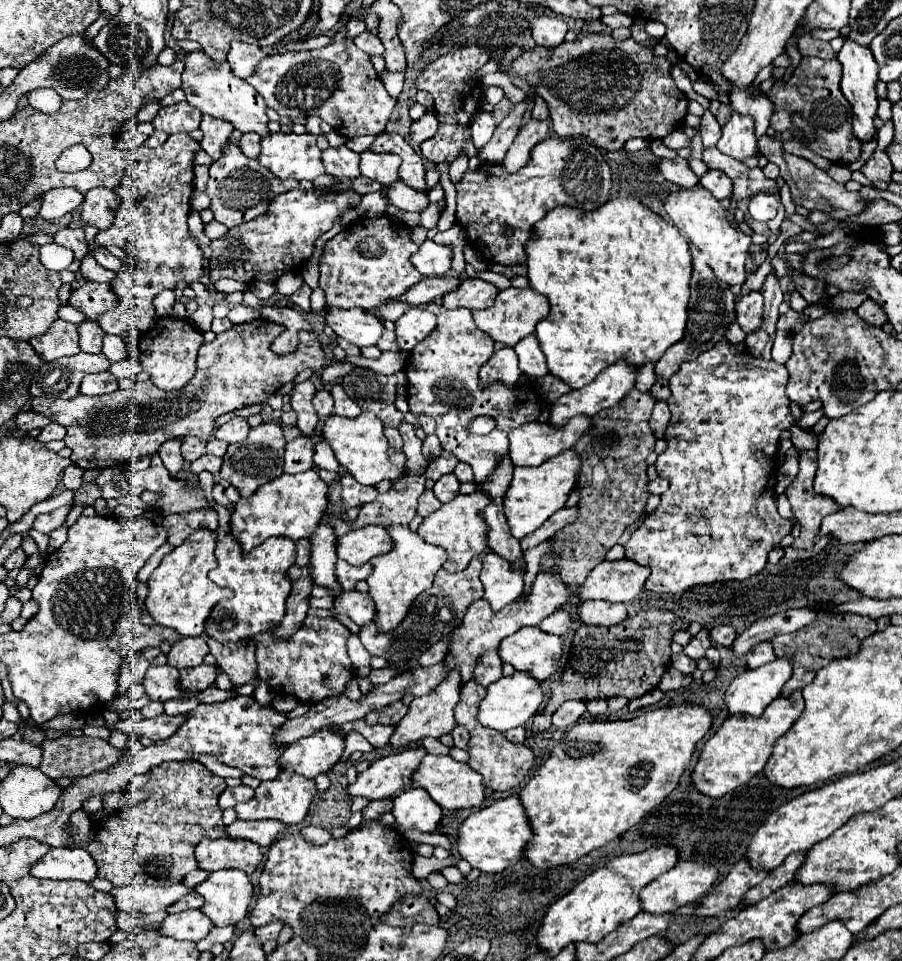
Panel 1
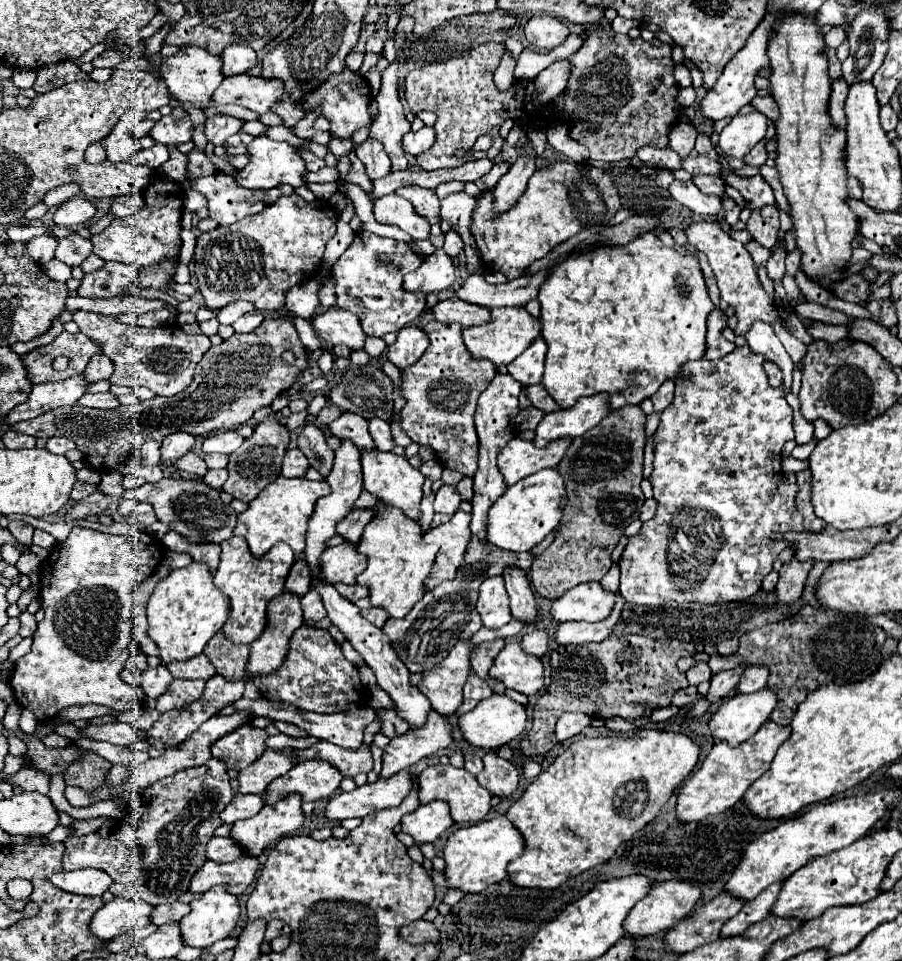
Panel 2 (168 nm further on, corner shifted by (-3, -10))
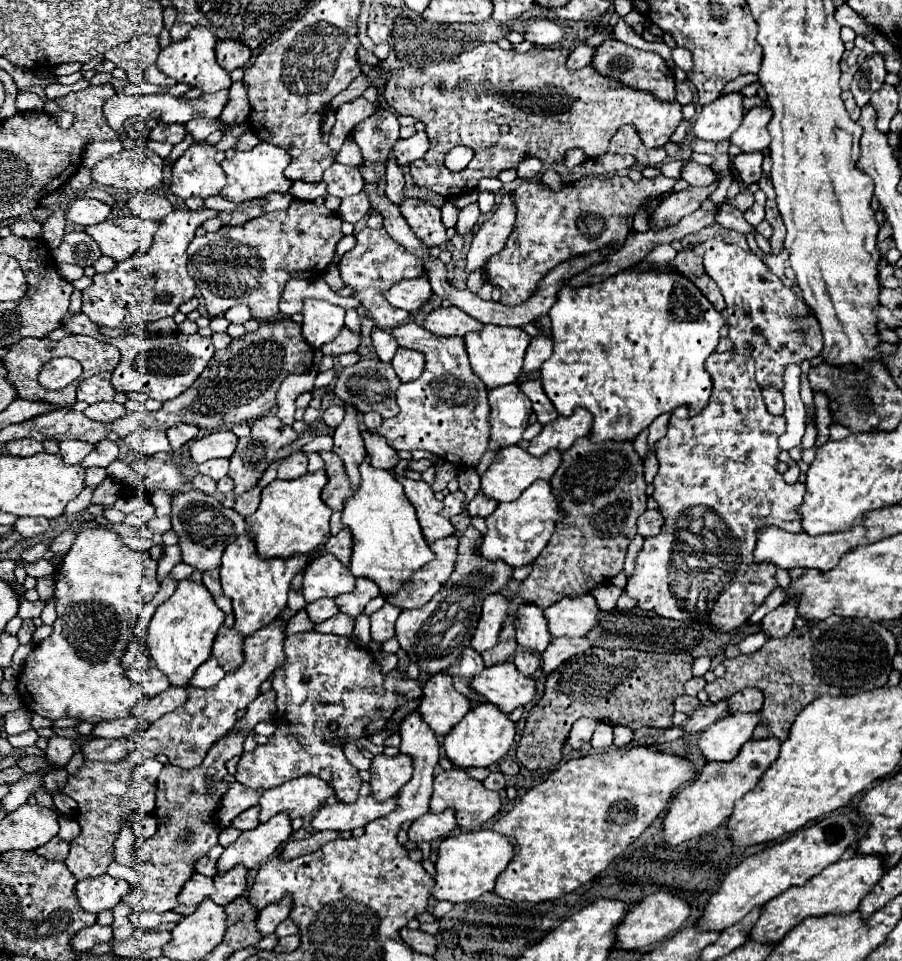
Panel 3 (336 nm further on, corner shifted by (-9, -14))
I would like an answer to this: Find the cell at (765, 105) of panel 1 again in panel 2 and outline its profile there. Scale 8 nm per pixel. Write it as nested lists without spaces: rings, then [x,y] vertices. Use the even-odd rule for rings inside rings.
[[[760,142],[756,148],[752,148],[752,150],[746,154],[744,162],[746,162],[748,166],[762,166],[762,164],[766,162],[766,148],[764,148],[764,142]]]

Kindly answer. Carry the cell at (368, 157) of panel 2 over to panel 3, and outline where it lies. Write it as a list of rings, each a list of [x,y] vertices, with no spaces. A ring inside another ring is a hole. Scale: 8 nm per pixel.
[[[380,110],[354,128],[354,142],[366,162],[382,164],[388,160],[392,144],[400,138],[398,130],[398,116],[390,110]]]

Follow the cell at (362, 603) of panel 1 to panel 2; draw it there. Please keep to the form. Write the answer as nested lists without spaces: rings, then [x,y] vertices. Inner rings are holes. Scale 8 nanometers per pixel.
[[[368,608],[368,610],[362,610],[362,616],[374,624],[376,628],[382,628],[384,622],[388,620],[388,612],[384,612],[384,608]]]

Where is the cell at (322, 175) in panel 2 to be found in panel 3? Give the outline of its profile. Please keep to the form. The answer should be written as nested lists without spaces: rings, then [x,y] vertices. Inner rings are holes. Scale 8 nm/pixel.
[[[296,180],[290,188],[290,194],[294,198],[300,198],[300,200],[316,200],[318,196],[326,196],[328,194],[328,186],[324,182],[300,182]]]

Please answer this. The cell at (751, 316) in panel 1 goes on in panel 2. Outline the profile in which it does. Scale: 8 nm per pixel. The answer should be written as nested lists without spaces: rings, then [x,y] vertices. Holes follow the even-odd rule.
[[[754,324],[754,328],[746,334],[746,340],[748,340],[748,346],[754,352],[762,352],[766,356],[766,360],[778,364],[778,368],[782,370],[784,394],[788,394],[790,392],[790,386],[792,386],[794,362],[788,356],[788,352],[784,350],[784,346],[778,340],[778,336],[774,334],[774,330],[768,324]]]

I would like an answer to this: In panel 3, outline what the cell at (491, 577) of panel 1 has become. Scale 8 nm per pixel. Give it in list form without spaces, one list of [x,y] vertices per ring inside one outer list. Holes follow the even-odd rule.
[[[490,594],[484,600],[482,606],[482,618],[478,622],[478,628],[472,638],[472,648],[478,652],[484,652],[492,646],[496,646],[496,640],[500,636],[500,628],[504,628],[506,618],[510,616],[510,598],[504,594]]]

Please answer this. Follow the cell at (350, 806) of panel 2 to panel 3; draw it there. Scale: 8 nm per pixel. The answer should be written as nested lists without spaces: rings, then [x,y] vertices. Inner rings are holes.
[[[372,794],[360,796],[352,804],[344,804],[344,802],[338,802],[332,806],[326,804],[312,818],[312,826],[314,830],[350,832],[354,828],[364,828],[368,822],[392,812],[396,804],[398,804],[398,796],[378,802]]]

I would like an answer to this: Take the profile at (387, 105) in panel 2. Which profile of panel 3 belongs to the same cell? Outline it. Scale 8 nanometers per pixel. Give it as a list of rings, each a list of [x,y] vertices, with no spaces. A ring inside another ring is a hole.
[[[390,158],[386,162],[386,194],[388,194],[388,200],[394,202],[394,204],[400,204],[402,198],[404,198],[402,188],[404,188],[402,166],[396,164],[396,160]]]

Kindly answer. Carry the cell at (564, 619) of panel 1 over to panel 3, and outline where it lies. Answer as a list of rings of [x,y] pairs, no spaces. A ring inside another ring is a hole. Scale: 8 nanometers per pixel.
[[[518,652],[514,656],[514,664],[522,674],[532,676],[540,668],[540,656],[536,652]]]

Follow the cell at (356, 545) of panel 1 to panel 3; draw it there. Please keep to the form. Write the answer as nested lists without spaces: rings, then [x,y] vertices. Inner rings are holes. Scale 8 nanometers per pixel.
[[[322,554],[308,564],[302,592],[306,602],[314,602],[324,596],[336,598],[338,594],[352,592],[354,586],[356,586],[356,578],[352,576],[350,568],[340,564],[336,556]]]

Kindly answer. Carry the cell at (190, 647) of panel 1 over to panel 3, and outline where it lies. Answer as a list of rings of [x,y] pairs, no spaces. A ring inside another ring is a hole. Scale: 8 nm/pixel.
[[[210,656],[192,676],[192,680],[188,682],[194,688],[210,688],[214,684],[218,684],[222,678],[226,676],[226,672],[220,668],[220,664],[216,662],[214,656]]]

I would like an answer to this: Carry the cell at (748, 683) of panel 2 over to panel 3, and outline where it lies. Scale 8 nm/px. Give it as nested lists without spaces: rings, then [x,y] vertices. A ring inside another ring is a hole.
[[[744,688],[730,696],[728,708],[732,714],[734,712],[754,712],[762,708],[762,704],[764,704],[764,694],[758,688]]]

